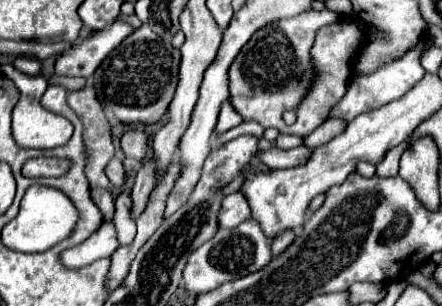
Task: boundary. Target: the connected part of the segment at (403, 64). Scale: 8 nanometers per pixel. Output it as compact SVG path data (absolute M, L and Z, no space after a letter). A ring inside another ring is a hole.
M420 41L418 47L410 49L402 59L396 59L384 67L380 67L378 71L370 73L370 75L356 75L350 79L348 91L346 95L340 99L338 105L334 105L334 109L330 111L330 117L342 117L346 121L352 121L354 117L358 117L358 113L366 113L372 109L378 109L394 99L400 99L404 93L408 93L408 89L412 89L422 77L424 77L424 69L420 65L420 53L426 47L426 41Z

